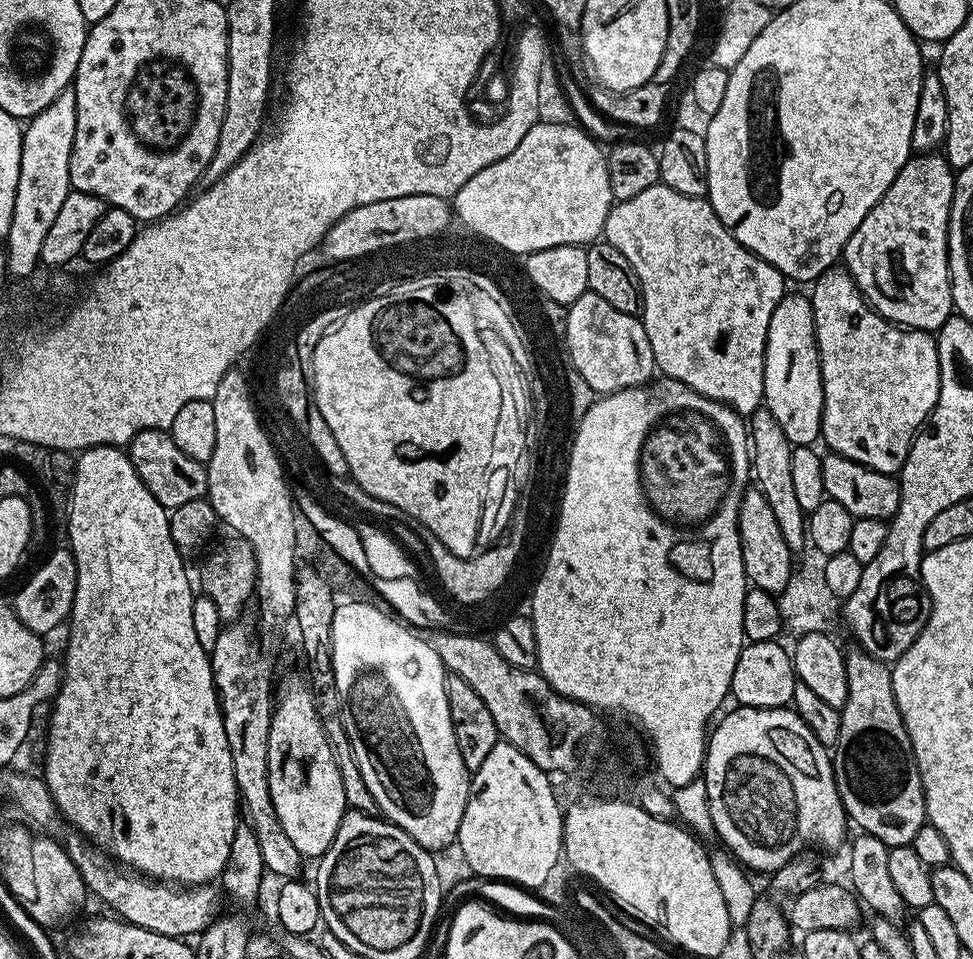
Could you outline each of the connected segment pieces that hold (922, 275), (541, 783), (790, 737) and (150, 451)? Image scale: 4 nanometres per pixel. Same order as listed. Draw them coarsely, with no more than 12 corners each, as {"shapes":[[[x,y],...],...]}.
{"shapes":[[[913,155],[846,242],[891,324],[954,314],[947,155]],[[503,742],[471,773],[456,844],[477,877],[538,890],[564,812]],[[736,706],[702,769],[712,826],[771,874],[850,821],[791,707]],[[171,431],[126,446],[138,478],[173,510],[205,499],[208,470]]]}

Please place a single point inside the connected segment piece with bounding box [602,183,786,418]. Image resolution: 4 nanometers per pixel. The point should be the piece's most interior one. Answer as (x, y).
(708, 301)

